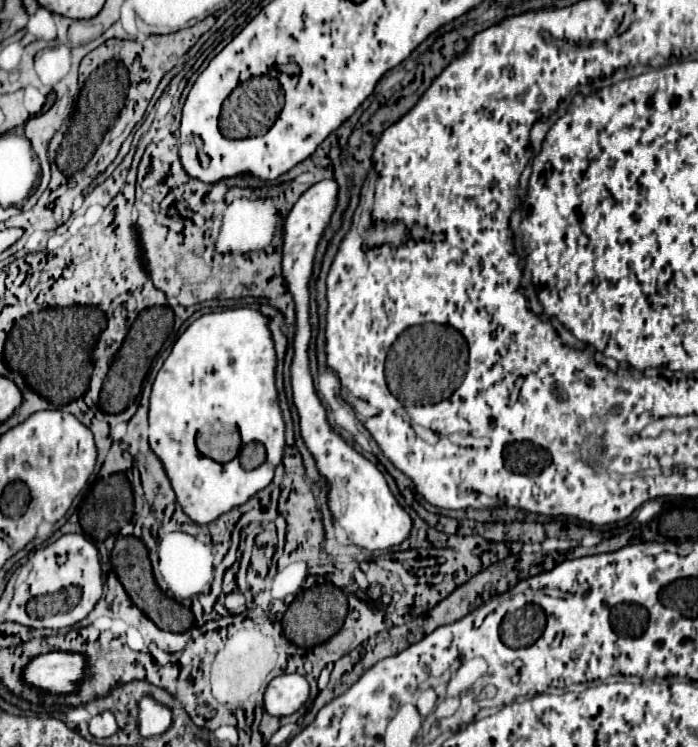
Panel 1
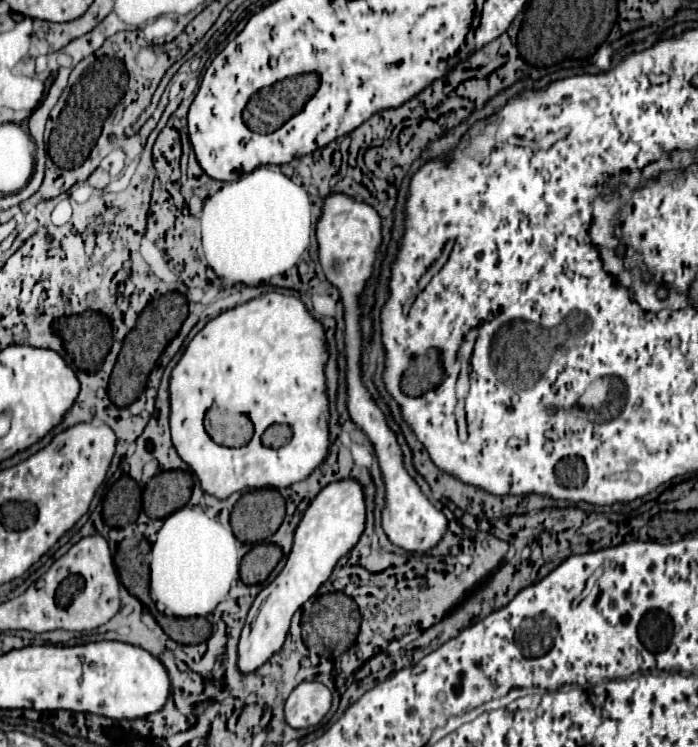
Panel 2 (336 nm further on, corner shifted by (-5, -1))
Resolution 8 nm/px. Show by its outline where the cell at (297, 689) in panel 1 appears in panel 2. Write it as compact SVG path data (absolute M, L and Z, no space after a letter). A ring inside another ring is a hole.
M322 682L298 684L286 700L286 722L292 728L316 726L332 706L332 692Z

